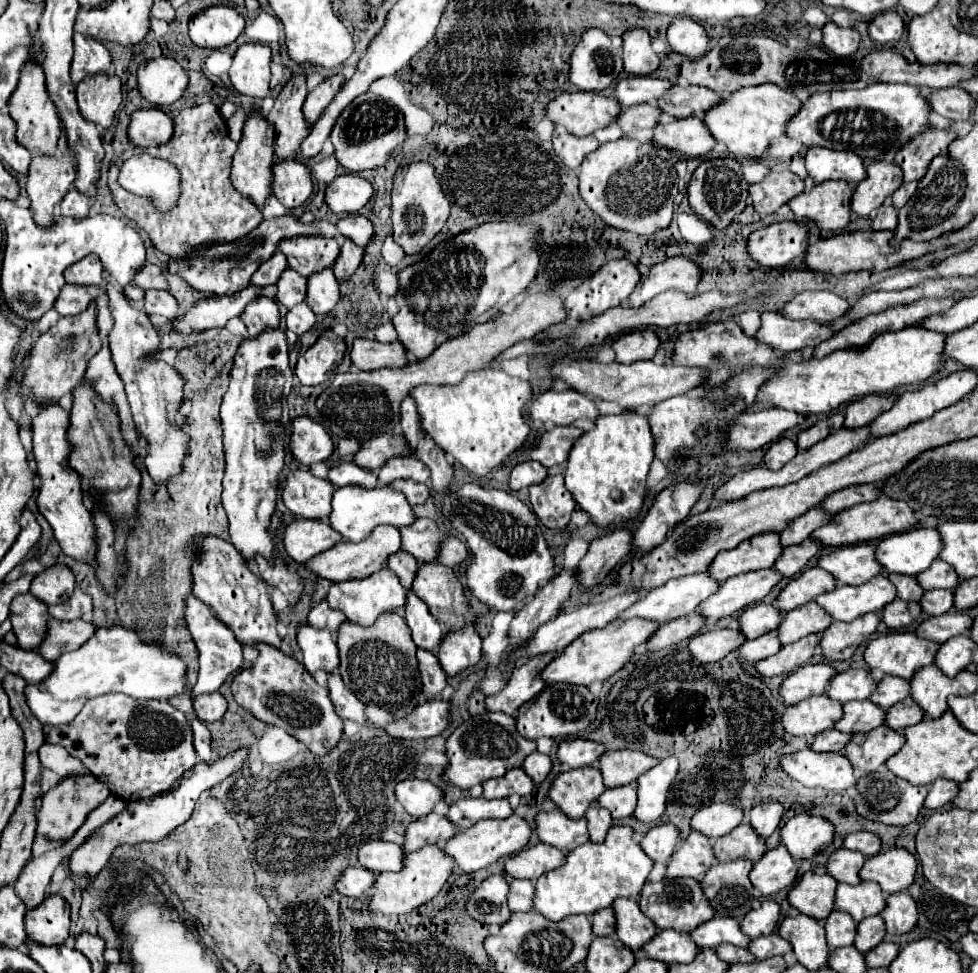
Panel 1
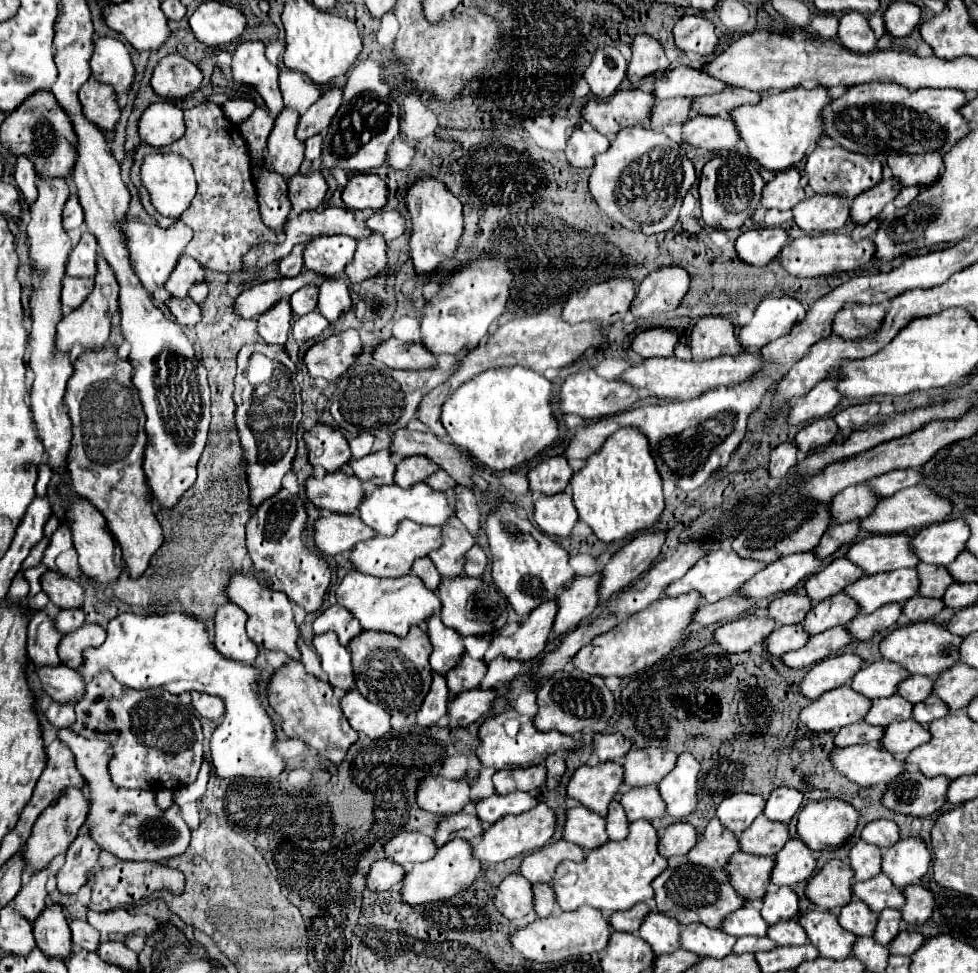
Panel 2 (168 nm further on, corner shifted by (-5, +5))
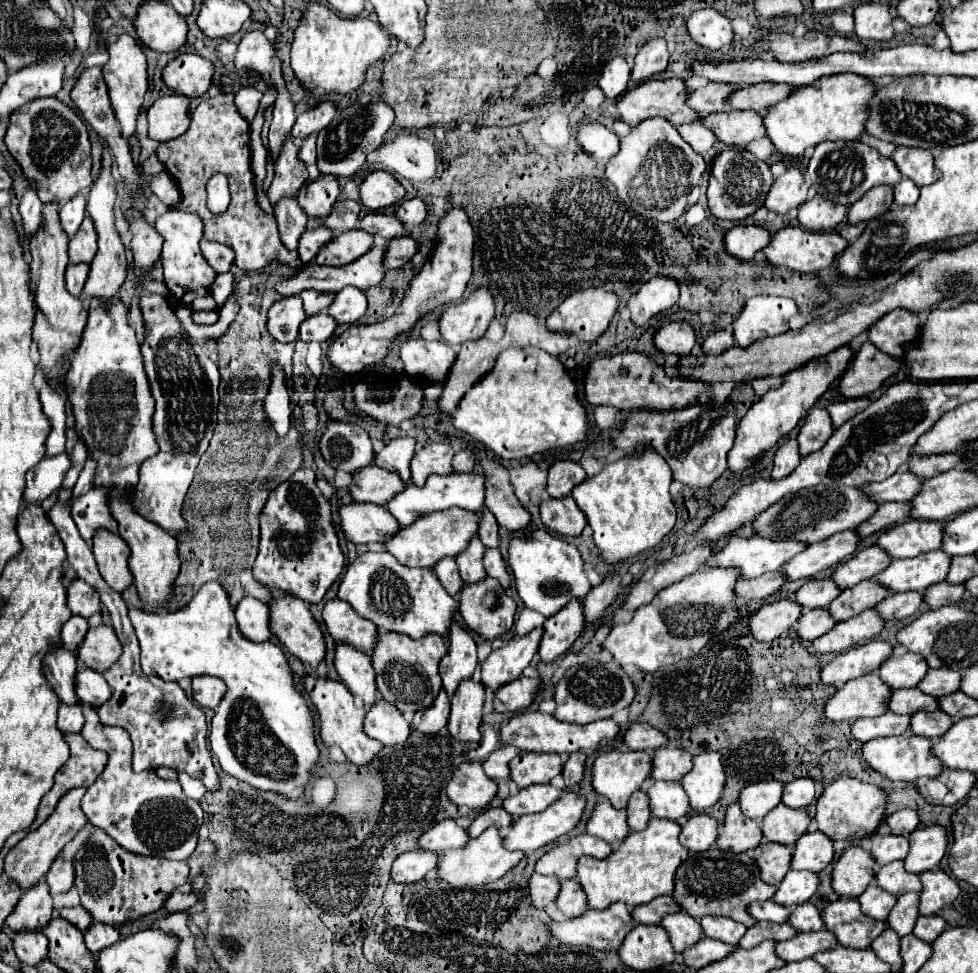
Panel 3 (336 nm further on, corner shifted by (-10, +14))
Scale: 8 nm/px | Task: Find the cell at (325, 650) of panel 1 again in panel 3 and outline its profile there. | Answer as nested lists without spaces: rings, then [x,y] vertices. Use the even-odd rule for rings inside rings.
[[[336,643],[334,665],[342,683],[362,705],[370,707],[376,703],[376,673],[368,655],[356,653],[350,645]]]

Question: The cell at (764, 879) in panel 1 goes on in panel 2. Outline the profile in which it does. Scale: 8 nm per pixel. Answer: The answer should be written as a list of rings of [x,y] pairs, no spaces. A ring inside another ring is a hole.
[[[797,838],[787,840],[787,844],[777,852],[775,866],[771,870],[771,884],[775,886],[793,886],[809,876],[815,870],[815,858],[811,850]]]

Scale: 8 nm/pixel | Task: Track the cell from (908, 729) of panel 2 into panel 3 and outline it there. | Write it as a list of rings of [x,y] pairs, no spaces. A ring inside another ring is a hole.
[[[920,711],[912,715],[912,733],[924,735],[928,739],[938,739],[952,727],[952,723],[954,719],[944,711],[934,711],[934,713]]]

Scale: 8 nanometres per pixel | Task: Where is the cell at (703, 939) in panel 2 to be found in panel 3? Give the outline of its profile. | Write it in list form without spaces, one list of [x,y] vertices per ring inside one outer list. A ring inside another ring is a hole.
[[[704,917],[700,921],[704,935],[710,939],[718,939],[730,945],[738,945],[740,937],[746,933],[746,927],[738,921],[732,921],[728,917]]]

